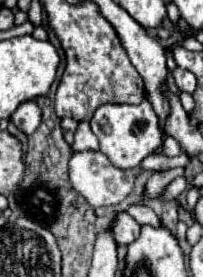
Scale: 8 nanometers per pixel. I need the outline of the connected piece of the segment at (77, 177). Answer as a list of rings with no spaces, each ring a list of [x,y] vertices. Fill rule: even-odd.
[[[74,152],[70,158],[70,184],[78,194],[94,204],[118,204],[134,188],[134,172],[110,164],[102,152]]]

